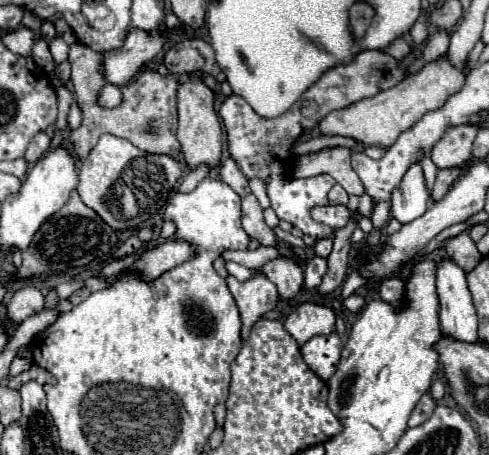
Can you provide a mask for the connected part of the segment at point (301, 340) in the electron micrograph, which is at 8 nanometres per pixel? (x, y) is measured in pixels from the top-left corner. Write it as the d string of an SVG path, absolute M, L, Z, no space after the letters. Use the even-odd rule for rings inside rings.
M300 304L284 322L286 332L302 346L312 336L332 334L334 328L334 312L326 306L318 304Z

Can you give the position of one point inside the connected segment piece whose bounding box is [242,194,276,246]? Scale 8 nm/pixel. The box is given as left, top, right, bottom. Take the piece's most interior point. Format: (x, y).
(252, 218)

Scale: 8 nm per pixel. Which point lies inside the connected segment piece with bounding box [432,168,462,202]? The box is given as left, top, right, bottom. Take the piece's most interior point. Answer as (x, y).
(445, 179)

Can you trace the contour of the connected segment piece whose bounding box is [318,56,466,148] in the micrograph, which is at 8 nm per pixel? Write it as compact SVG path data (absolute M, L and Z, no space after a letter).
M442 56L434 62L428 62L420 72L410 74L408 78L404 78L400 84L396 84L390 90L384 90L372 98L364 98L356 104L350 104L348 108L330 112L328 116L320 120L318 132L324 136L354 138L368 146L380 144L382 148L390 148L400 136L400 132L416 124L416 120L420 120L426 112L440 108L448 100L448 96L460 92L460 88L464 86L464 80L466 80L464 72L456 70L452 64L448 64L446 56Z

